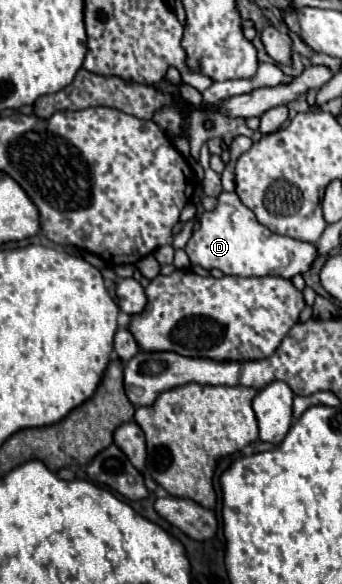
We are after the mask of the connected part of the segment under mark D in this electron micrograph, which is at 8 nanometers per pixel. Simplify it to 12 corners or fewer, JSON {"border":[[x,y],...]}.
{"border":[[234,191],[184,251],[238,277],[310,271],[318,245],[260,225]]}

